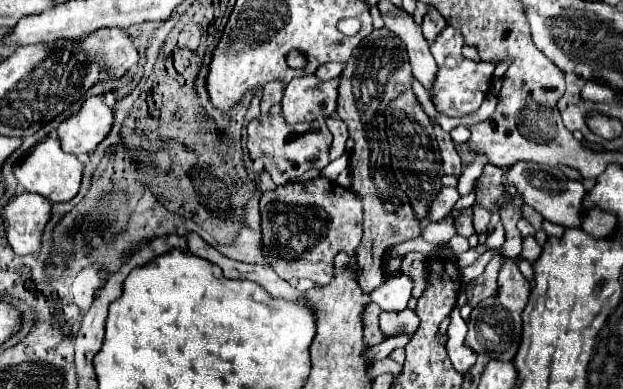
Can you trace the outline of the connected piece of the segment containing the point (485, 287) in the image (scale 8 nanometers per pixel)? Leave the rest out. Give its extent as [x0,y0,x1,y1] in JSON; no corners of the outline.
[465,254,503,306]

